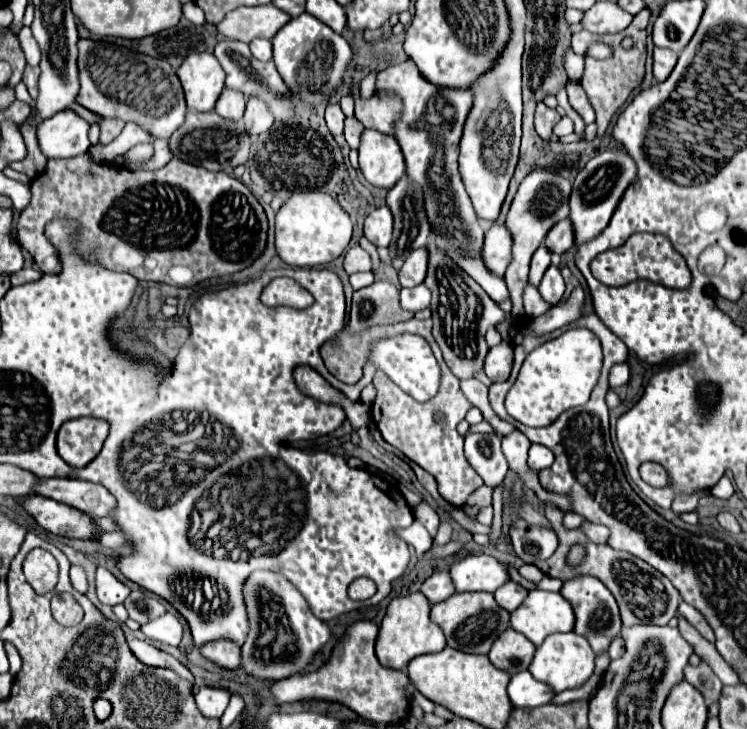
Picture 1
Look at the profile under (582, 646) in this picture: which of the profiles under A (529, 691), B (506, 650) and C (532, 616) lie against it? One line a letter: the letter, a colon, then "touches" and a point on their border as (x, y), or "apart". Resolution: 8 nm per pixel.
A: touches (542, 680)
B: touches (532, 658)
C: touches (552, 634)

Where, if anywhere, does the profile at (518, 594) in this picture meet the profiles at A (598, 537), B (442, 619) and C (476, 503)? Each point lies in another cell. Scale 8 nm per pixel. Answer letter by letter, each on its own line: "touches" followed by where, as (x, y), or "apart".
A: apart
B: touches (499, 604)
C: apart

